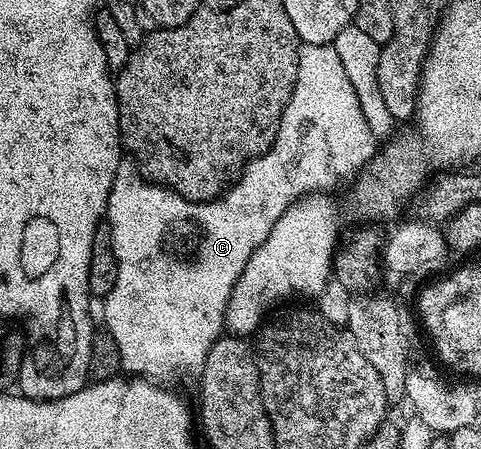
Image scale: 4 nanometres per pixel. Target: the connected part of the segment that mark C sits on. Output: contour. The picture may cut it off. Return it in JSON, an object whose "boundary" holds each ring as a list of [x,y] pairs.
{"boundary":[[[303,44],[299,47],[299,59],[297,60],[297,80],[293,88],[293,96],[285,108],[285,112],[279,121],[279,131],[275,137],[275,142],[267,149],[266,154],[260,158],[255,158],[247,163],[243,173],[223,191],[219,197],[211,202],[187,202],[177,192],[168,190],[165,186],[157,186],[147,181],[143,177],[138,165],[131,160],[120,161],[117,168],[117,176],[113,176],[113,188],[109,192],[107,201],[107,213],[105,215],[106,225],[111,227],[111,239],[113,240],[113,250],[119,261],[117,268],[117,284],[113,284],[113,292],[109,292],[107,298],[102,299],[103,318],[107,321],[105,326],[106,333],[117,340],[117,348],[121,348],[121,364],[123,370],[128,375],[138,376],[160,384],[170,383],[170,378],[178,376],[182,370],[187,370],[190,366],[195,368],[202,367],[205,356],[213,343],[221,337],[225,330],[227,321],[227,305],[229,296],[237,284],[237,280],[243,275],[244,268],[247,267],[249,256],[262,242],[273,232],[277,220],[285,211],[298,202],[299,199],[307,197],[308,194],[318,194],[320,192],[335,192],[342,182],[350,183],[364,168],[370,166],[371,159],[377,153],[377,139],[374,132],[369,128],[365,120],[365,112],[357,98],[357,92],[353,90],[353,84],[349,82],[349,75],[345,72],[344,65],[341,64],[341,56],[337,56],[334,45],[331,44]]]}

